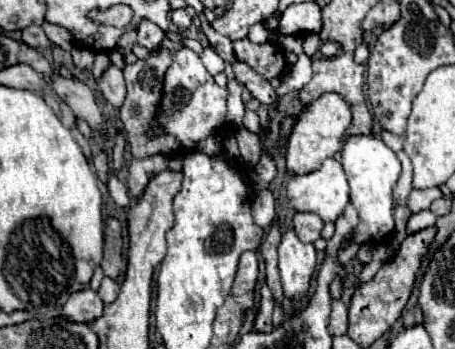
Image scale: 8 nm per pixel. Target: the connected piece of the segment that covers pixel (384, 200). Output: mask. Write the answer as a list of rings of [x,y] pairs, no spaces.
[[[347,136],[341,150],[341,164],[351,186],[351,202],[359,214],[357,232],[351,242],[385,240],[393,230],[391,188],[395,186],[401,174],[401,162],[397,160],[395,152],[389,146],[385,146],[385,142],[377,136]]]

